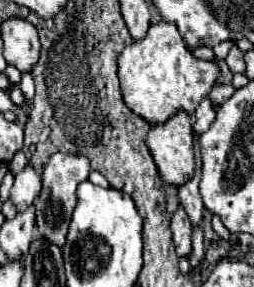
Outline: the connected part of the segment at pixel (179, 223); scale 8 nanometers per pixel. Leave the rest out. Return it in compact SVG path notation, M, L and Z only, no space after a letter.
M182 206L174 212L170 228L174 234L174 246L176 246L178 258L190 256L190 252L192 252L192 224L190 224L186 212L182 210Z

